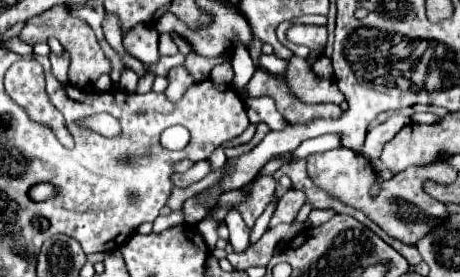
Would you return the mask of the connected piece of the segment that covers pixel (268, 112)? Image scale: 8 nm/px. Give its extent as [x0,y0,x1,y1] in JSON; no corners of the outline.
[246,96,287,130]

